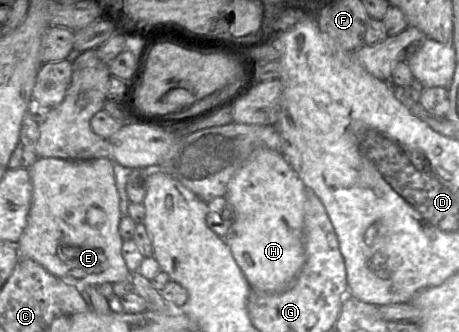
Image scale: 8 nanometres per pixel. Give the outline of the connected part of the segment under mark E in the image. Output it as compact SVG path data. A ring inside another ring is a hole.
M38 158L28 170L33 187L32 202L28 214L27 225L16 244L19 254L37 262L49 273L61 279L64 283L75 286L79 291L83 291L87 286L95 286L104 282L114 284L116 282L131 281L131 272L122 256L123 238L119 233L121 212L119 208L119 194L115 184L113 160L110 158L92 160Z

